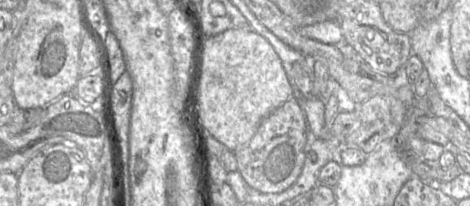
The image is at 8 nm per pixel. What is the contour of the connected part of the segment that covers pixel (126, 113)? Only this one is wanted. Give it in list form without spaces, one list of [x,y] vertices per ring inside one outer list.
[[[124,72],[113,83],[111,102],[115,126],[119,136],[122,164],[128,164],[128,136],[132,105],[132,80],[128,72]]]

